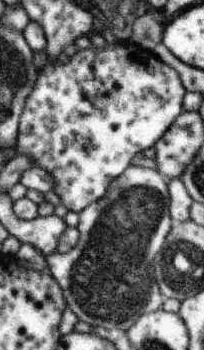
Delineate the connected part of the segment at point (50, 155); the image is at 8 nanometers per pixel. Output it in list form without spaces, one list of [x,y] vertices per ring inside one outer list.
[[[121,42],[107,44],[104,49],[91,46],[70,58],[65,65],[49,62],[39,70],[18,122],[16,154],[29,157],[36,167],[51,174],[53,192],[61,204],[69,212],[79,213],[107,194],[112,182],[132,166],[131,161],[137,153],[157,144],[184,111],[183,99],[187,92],[173,67],[139,46],[131,51]]]

